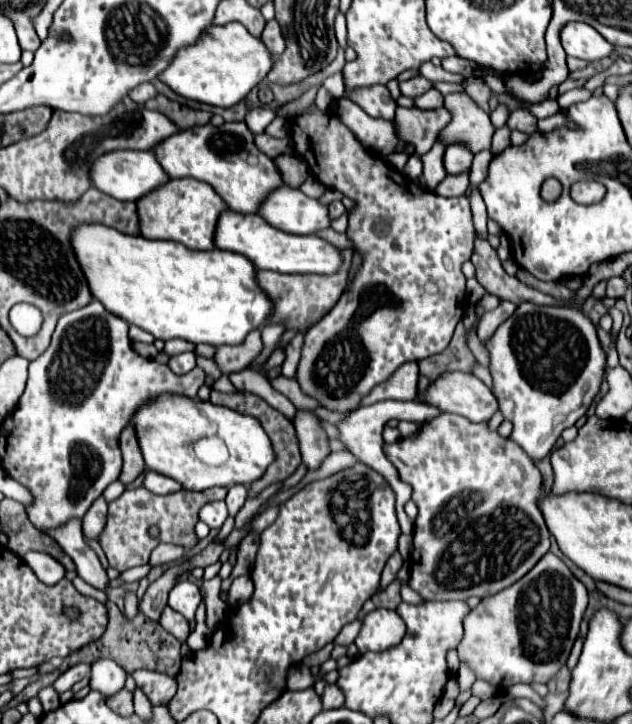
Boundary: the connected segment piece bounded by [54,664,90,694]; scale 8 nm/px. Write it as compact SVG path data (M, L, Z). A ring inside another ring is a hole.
M76 664L72 668L68 668L64 674L60 674L60 678L54 682L54 688L62 694L66 690L70 690L76 682L80 682L84 676L88 676L90 666L88 664Z

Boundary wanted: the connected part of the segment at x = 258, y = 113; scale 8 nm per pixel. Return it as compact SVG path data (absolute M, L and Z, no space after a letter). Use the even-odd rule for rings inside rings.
M258 106L258 108L252 108L248 114L246 114L246 124L248 128L252 130L252 134L260 134L264 132L264 128L276 118L276 112L268 106Z

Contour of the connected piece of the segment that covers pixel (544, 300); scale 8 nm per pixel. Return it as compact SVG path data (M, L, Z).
M476 238L472 264L476 266L476 280L484 286L484 290L488 294L498 296L500 300L508 300L508 302L514 302L514 304L534 302L534 304L540 304L540 306L542 304L546 304L546 306L564 304L560 300L554 300L548 294L542 294L536 288L526 286L516 276L508 276L502 268L502 262L498 260L496 250L486 240Z

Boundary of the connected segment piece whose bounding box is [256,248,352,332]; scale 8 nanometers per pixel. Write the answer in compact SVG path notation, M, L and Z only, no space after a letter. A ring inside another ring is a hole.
M344 248L340 250L340 256L342 266L336 274L278 274L268 270L256 270L256 284L266 292L272 302L272 314L268 318L268 324L284 324L286 330L306 332L324 314L328 314L348 284L352 250Z

